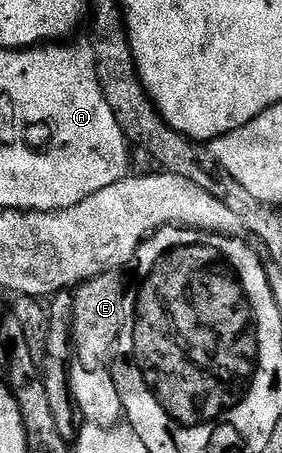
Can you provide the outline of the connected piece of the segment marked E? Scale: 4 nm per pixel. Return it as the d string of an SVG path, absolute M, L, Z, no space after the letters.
M110 271L107 273L107 275L101 275L100 277L96 279L89 279L88 282L82 285L77 290L77 293L75 295L78 295L74 299L74 327L72 326L72 339L73 342L76 344L76 355L79 359L88 359L91 363L97 364L97 365L110 365L106 363L110 363L113 361L114 358L117 357L118 354L121 353L122 350L127 350L128 347L128 340L133 336L134 333L134 309L136 306L135 300L132 298L132 287L129 287L128 284L125 283L124 280L122 280L123 276L119 274L119 272L116 271Z

